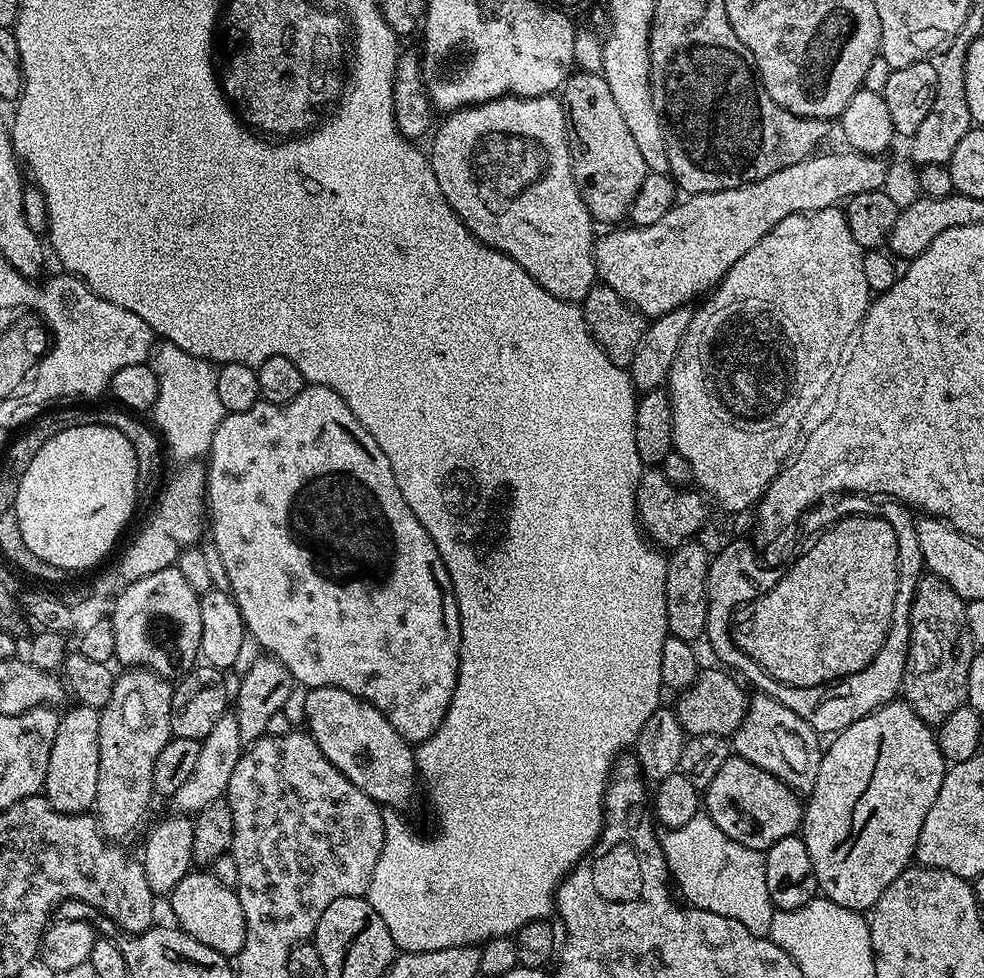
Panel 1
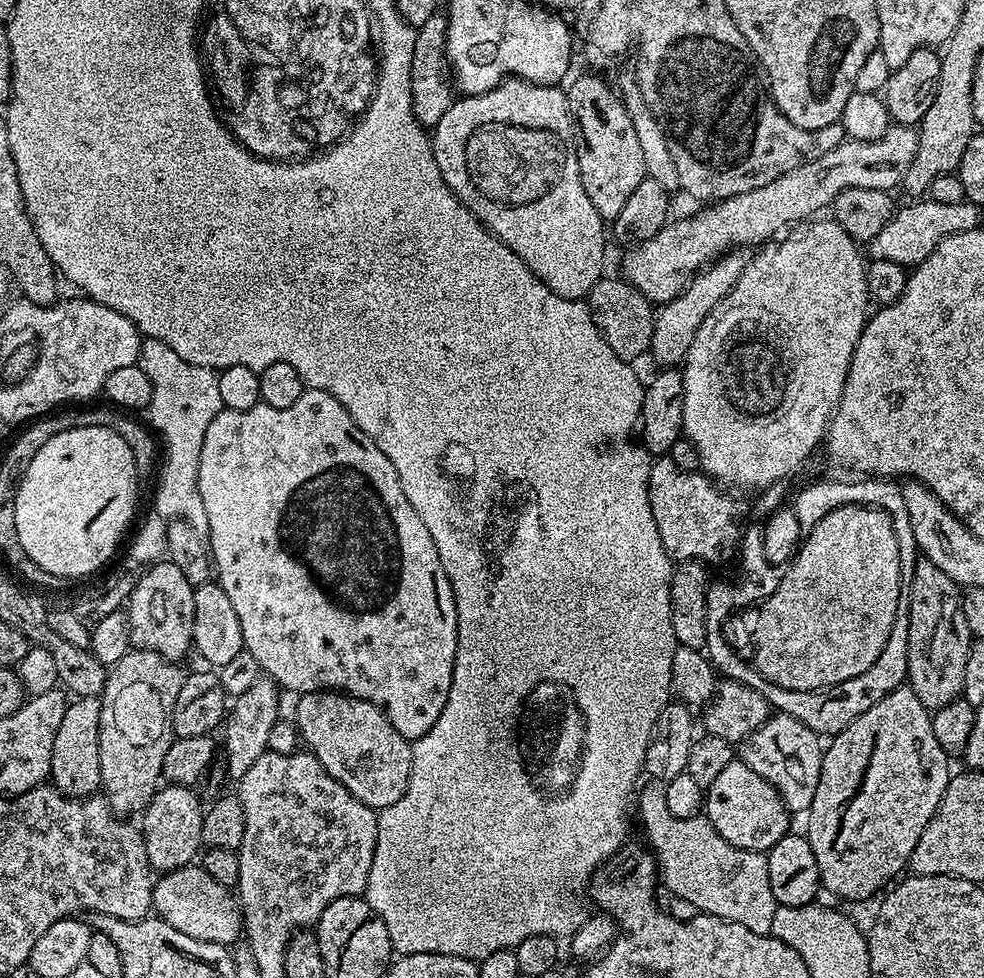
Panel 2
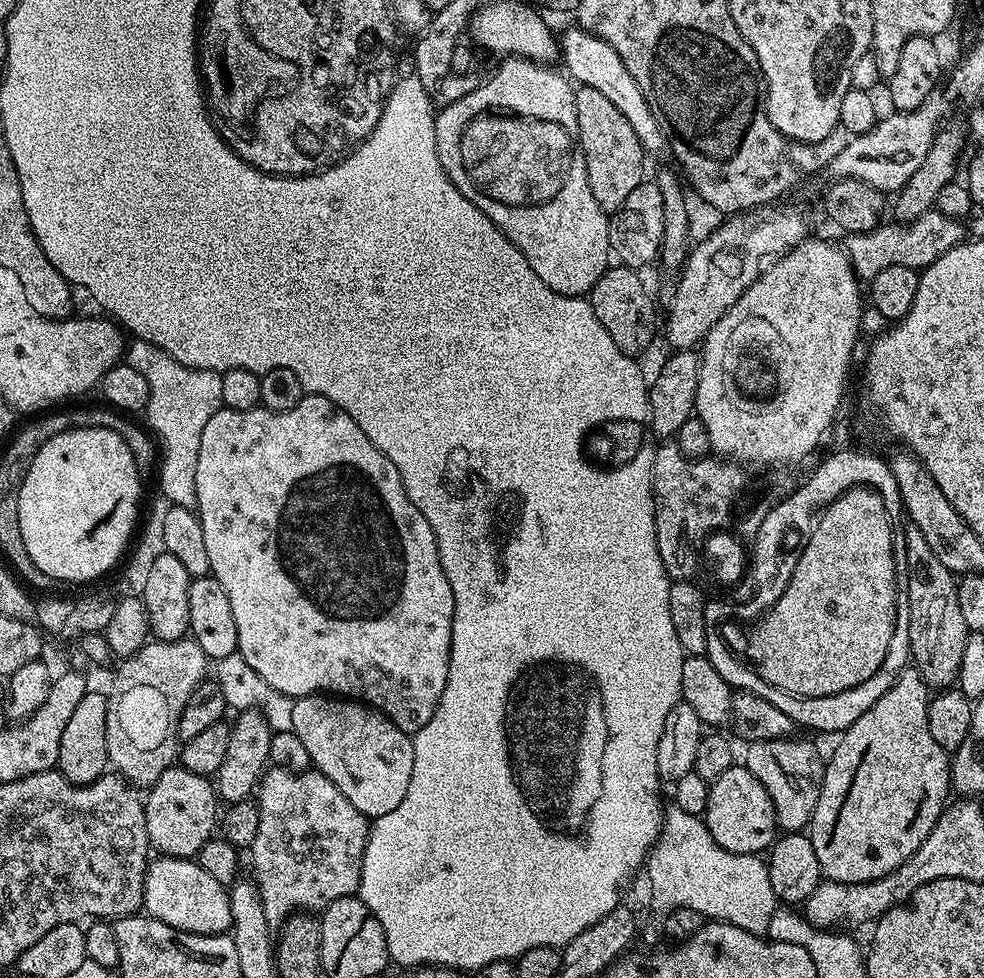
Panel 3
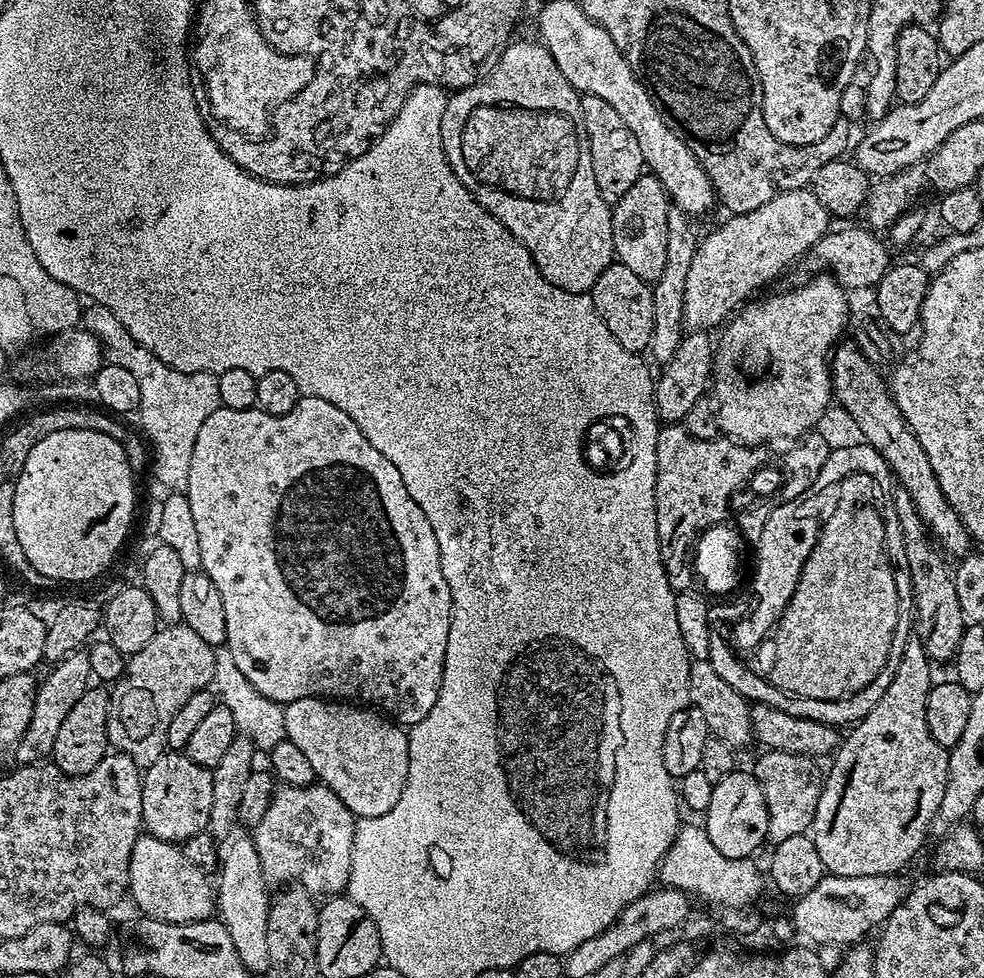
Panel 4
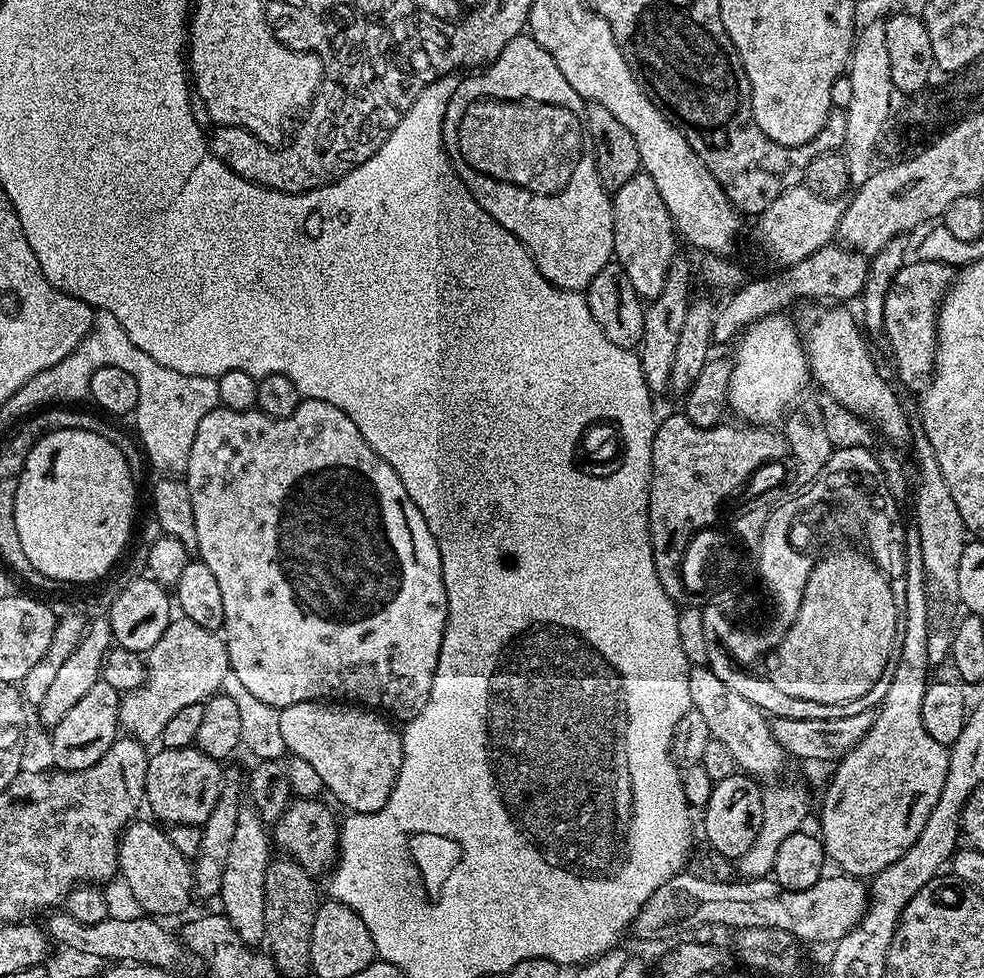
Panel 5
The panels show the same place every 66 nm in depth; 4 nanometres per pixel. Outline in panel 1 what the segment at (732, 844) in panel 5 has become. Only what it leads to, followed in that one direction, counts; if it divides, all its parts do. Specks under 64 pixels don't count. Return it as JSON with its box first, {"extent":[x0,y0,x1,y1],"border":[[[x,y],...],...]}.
{"extent":[702,754,804,854],"border":[[[735,754],[722,762],[718,774],[714,774],[714,782],[703,789],[702,804],[719,830],[734,842],[763,854],[774,842],[793,835],[804,818],[804,804],[793,788]]]}

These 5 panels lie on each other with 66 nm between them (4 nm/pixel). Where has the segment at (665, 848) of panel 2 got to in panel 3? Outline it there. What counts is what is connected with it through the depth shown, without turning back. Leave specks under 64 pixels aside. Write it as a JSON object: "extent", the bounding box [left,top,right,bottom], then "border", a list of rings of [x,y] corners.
{"extent":[648,806,778,935],"border":[[[675,806],[669,808],[663,815],[659,838],[648,860],[651,909],[668,912],[686,907],[705,919],[720,920],[748,933],[765,935],[778,907],[767,863],[755,853],[742,855],[723,850],[714,842],[701,817],[686,814]]]}

